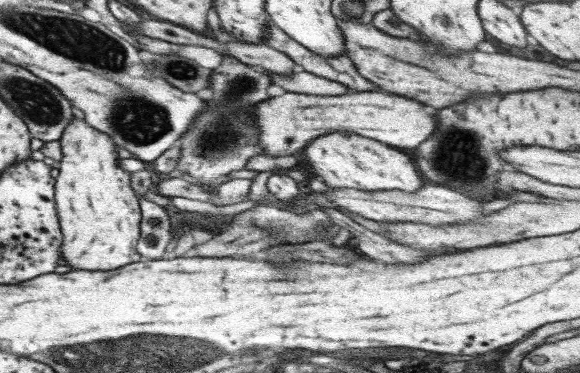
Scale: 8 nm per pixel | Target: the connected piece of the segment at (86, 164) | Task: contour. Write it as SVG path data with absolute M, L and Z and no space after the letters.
M75 112L59 140L62 158L58 161L58 176L54 178L53 198L62 237L61 259L71 270L106 271L142 261L135 245L140 239L139 200L134 196L130 173L118 166L119 158L112 139L88 127Z

